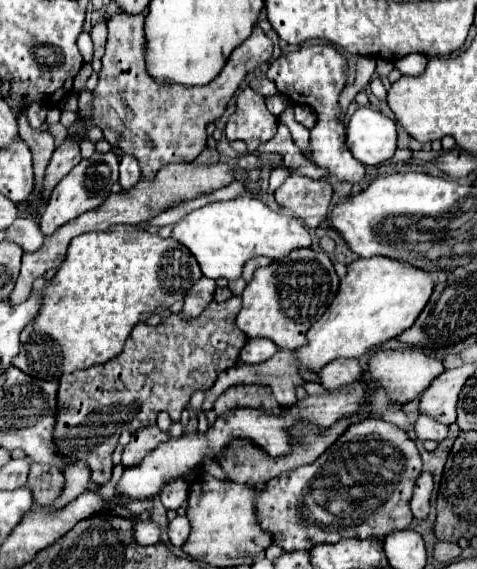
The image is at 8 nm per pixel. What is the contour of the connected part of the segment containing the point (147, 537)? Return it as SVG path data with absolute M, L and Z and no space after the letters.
M146 520L146 522L136 522L134 524L136 544L142 544L142 546L158 544L160 536L162 536L162 532L160 532L160 526L156 524L156 520Z

